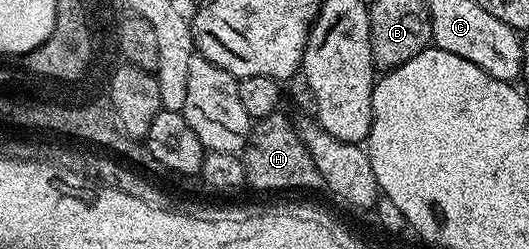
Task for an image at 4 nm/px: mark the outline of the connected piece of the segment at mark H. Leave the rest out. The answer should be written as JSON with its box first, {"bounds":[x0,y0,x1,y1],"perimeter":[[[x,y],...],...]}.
{"bounds":[240,113,323,191],"perimeter":[[[275,113],[257,120],[250,128],[250,136],[240,158],[246,170],[247,184],[258,191],[294,191],[297,187],[323,186],[320,169],[312,161],[306,143],[298,135],[298,128],[283,113]]]}

